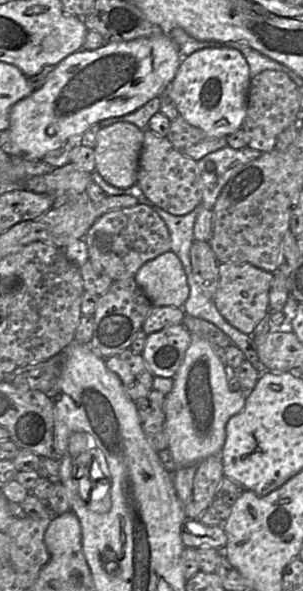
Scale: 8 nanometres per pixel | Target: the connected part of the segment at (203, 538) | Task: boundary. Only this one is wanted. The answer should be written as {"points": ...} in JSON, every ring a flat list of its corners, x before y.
{"points":[[186,519,181,538,185,547,200,548,211,547,224,553,227,545,227,535,223,526,208,527,198,519]]}

